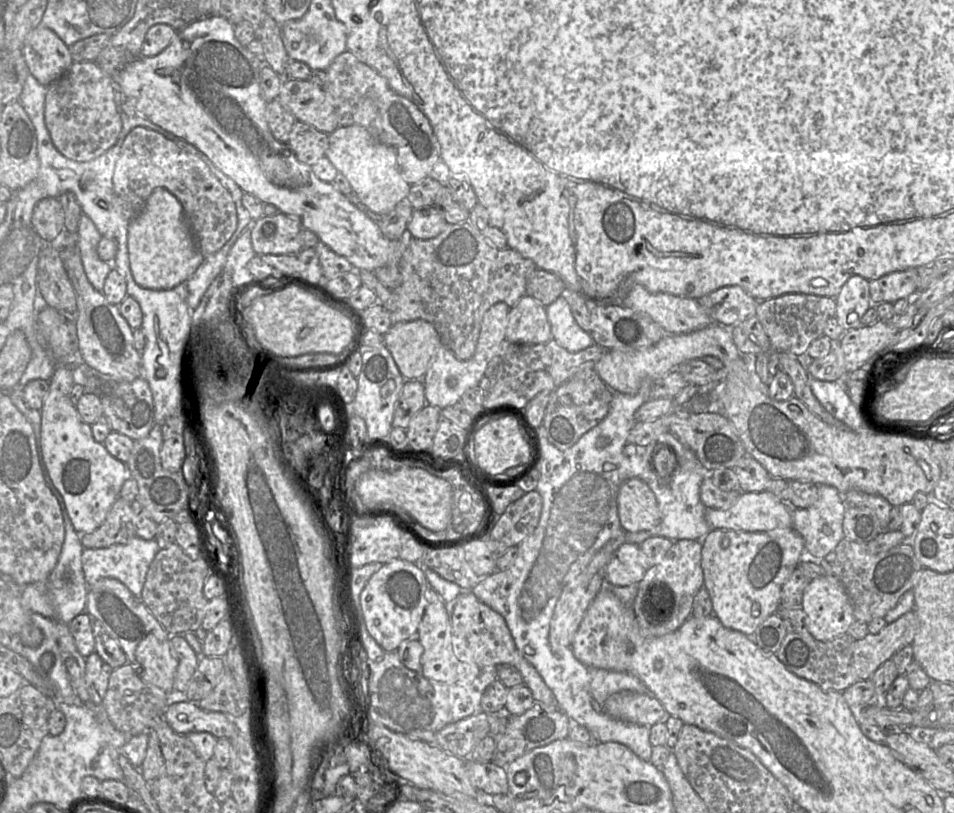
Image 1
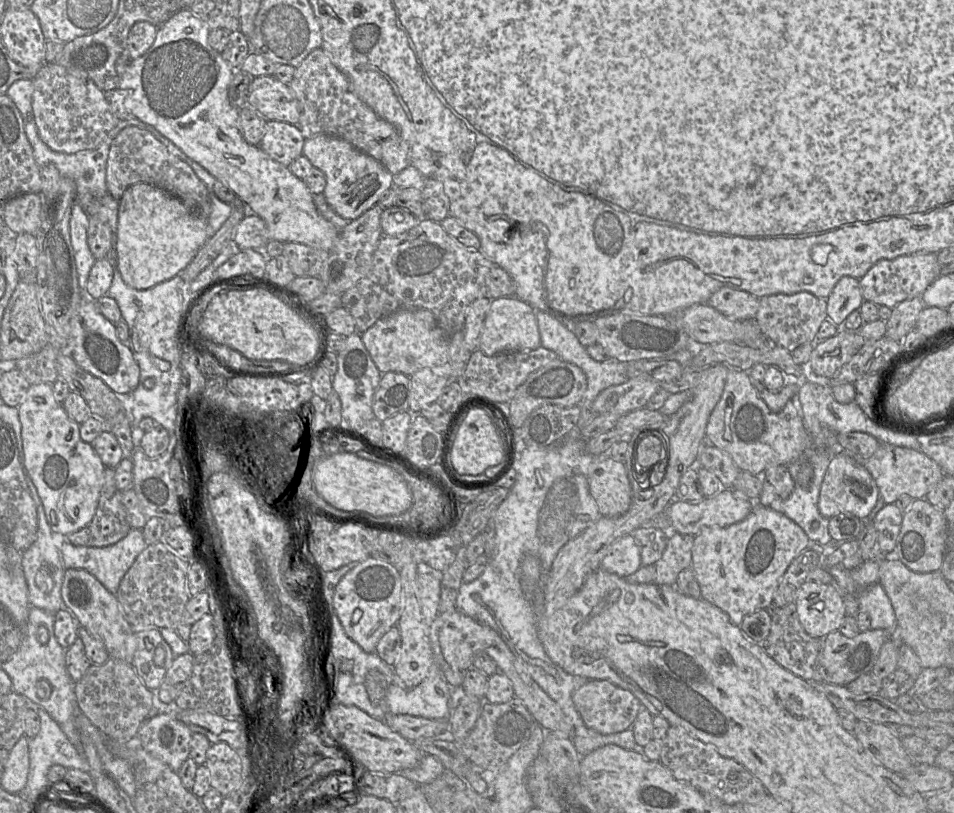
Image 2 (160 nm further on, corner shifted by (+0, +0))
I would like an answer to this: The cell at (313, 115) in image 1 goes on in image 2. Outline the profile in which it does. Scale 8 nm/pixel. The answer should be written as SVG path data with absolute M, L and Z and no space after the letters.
M272 76L254 77L250 84L249 105L267 121L296 125L300 104L291 88Z

